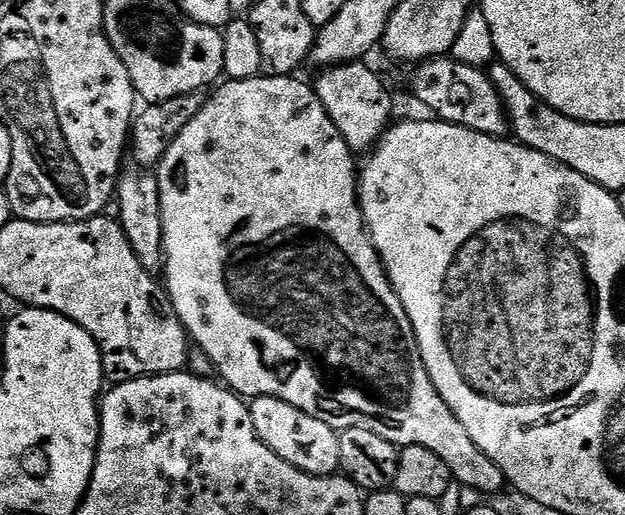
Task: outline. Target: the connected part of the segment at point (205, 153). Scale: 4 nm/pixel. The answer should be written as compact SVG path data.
M266 75L223 82L214 93L214 96L211 94L207 98L200 113L196 113L196 117L192 117L192 121L188 121L188 125L184 125L184 129L171 141L166 156L156 168L160 209L163 213L163 252L166 254L164 287L168 292L169 306L186 328L193 346L214 362L215 372L219 376L222 374L221 382L236 395L250 399L259 399L261 395L276 397L308 413L308 417L324 421L324 425L336 432L368 429L399 449L428 449L431 453L436 453L436 457L440 457L444 465L448 465L455 484L463 483L474 491L490 495L501 487L505 488L506 474L479 449L472 437L468 437L468 429L460 425L452 409L448 409L444 397L440 397L436 385L432 385L432 377L424 365L414 336L412 321L400 297L394 292L382 258L378 256L378 250L366 230L362 207L358 204L359 172L356 170L356 163L354 167L355 152L351 151L344 137L340 137L336 125L332 125L332 117L324 113L324 105L320 105L317 90L311 84L309 87L308 84L301 83L298 77Z

